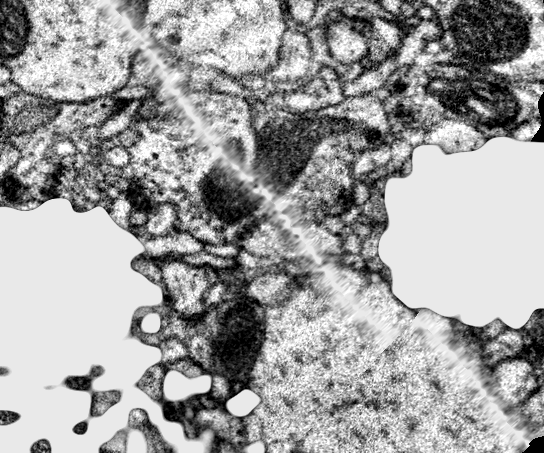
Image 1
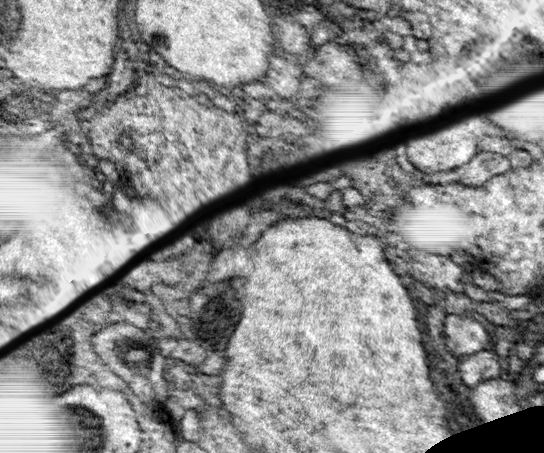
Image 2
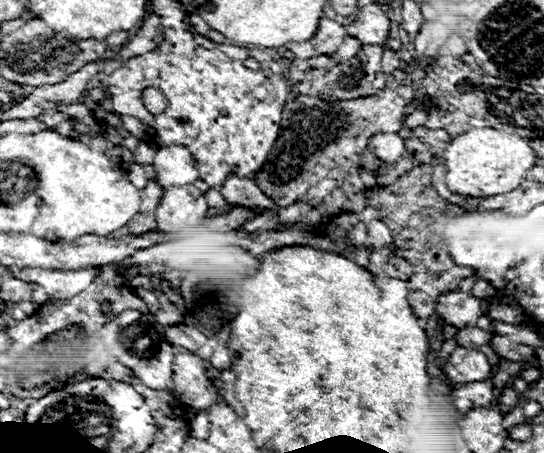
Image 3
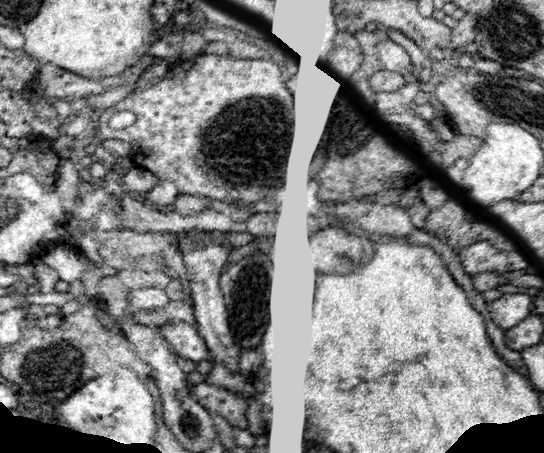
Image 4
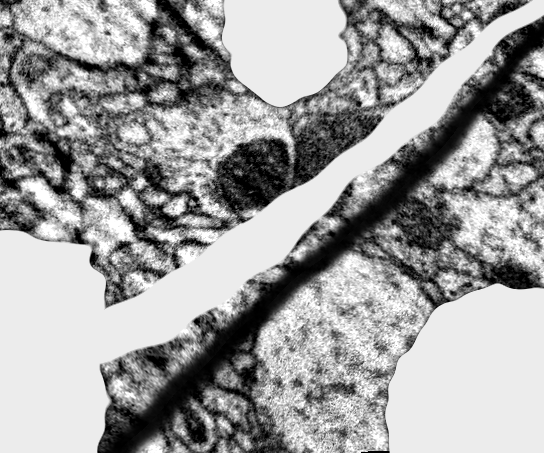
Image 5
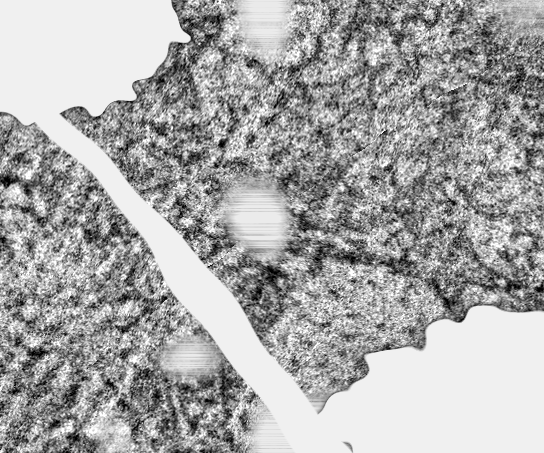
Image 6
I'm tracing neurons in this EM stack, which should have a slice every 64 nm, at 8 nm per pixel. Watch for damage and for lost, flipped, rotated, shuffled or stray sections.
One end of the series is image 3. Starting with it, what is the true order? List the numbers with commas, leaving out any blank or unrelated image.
3, 2, 6, 1, 5, 4

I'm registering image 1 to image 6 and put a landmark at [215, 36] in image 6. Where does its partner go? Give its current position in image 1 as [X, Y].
[171, 52]

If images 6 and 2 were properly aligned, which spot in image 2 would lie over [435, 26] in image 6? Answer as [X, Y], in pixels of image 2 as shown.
[402, 55]

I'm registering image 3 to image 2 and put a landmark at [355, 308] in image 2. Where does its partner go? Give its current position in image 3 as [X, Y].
[370, 344]

